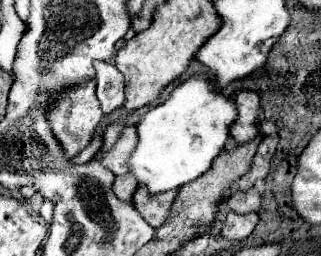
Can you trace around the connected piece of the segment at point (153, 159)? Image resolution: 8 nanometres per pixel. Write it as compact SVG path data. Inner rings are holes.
M206 73L194 75L174 89L170 99L152 107L138 123L138 145L128 161L138 185L146 185L152 195L178 189L202 173L224 151L230 125L238 111L232 97L220 93Z

